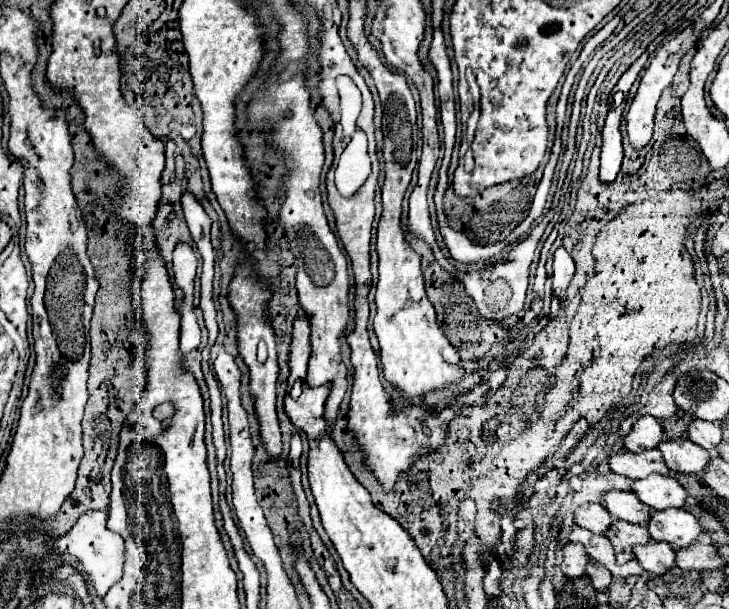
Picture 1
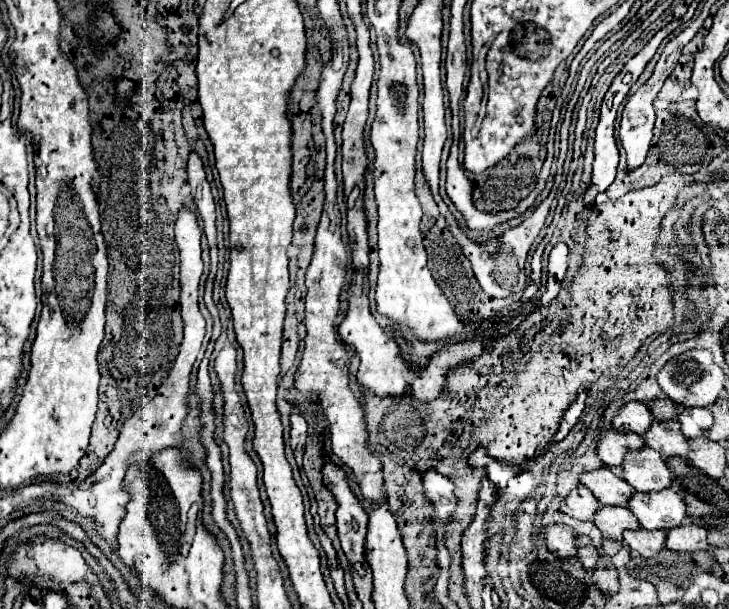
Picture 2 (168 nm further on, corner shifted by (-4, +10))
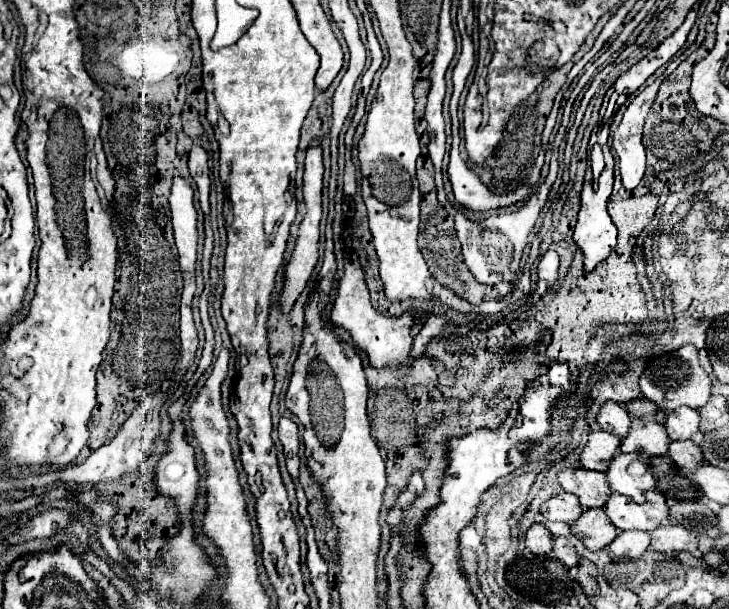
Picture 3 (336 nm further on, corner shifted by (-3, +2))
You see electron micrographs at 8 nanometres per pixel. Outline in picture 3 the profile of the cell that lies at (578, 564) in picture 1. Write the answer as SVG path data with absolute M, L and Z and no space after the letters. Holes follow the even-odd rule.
M533 524L527 530L525 546L529 552L533 552L537 556L549 556L553 550L553 542L555 542L555 536L543 524Z

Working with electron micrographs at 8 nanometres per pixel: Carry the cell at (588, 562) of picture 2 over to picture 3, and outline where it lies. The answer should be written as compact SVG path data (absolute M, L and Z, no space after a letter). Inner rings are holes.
M555 538L553 554L569 568L575 568L575 564L579 562L579 554L577 554L575 546L571 544L571 540L567 540L567 538Z

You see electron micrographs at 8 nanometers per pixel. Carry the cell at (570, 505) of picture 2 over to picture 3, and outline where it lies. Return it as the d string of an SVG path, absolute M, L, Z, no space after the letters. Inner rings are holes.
M563 492L563 494L557 494L551 500L547 500L541 506L541 514L553 522L573 524L583 514L583 506L579 504L579 498L575 494Z

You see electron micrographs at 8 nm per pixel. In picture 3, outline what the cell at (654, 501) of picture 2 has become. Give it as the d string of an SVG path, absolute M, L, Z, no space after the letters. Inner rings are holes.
M657 488L649 490L645 498L645 504L637 504L627 496L613 492L605 504L605 512L619 530L651 532L669 522L669 506L665 496Z

